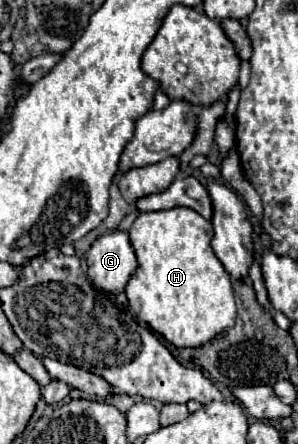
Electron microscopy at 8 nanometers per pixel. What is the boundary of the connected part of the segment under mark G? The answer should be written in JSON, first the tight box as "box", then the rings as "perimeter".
{"box":[87,230,137,294],"perimeter":[[[113,230],[97,238],[87,252],[87,266],[87,276],[97,288],[111,294],[123,292],[137,270],[127,232]]]}

